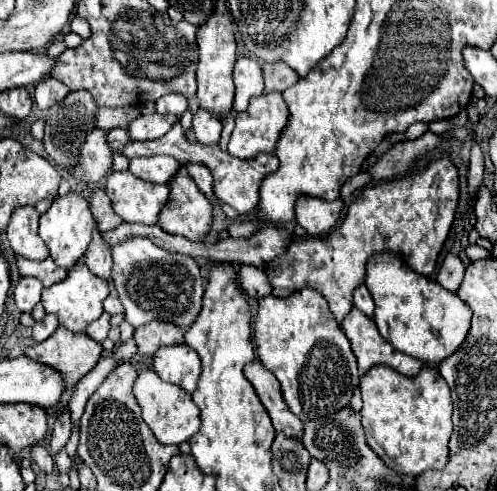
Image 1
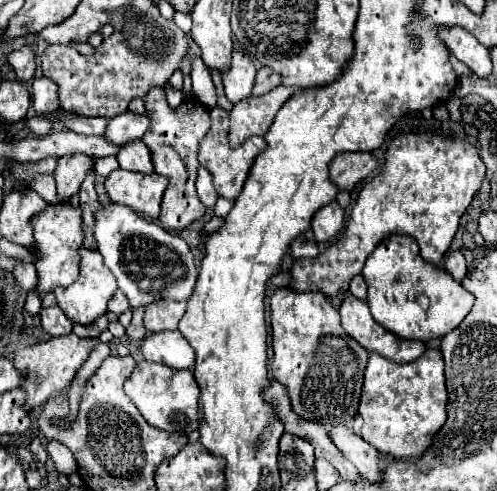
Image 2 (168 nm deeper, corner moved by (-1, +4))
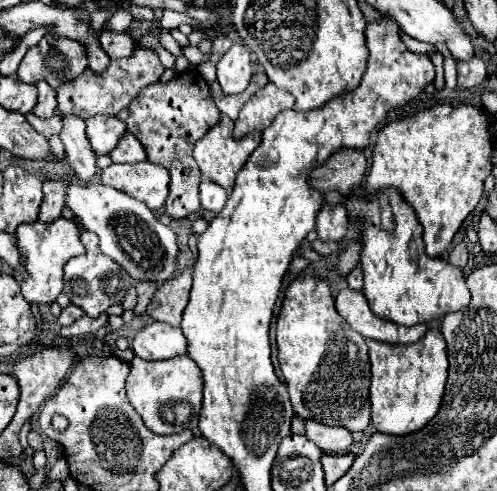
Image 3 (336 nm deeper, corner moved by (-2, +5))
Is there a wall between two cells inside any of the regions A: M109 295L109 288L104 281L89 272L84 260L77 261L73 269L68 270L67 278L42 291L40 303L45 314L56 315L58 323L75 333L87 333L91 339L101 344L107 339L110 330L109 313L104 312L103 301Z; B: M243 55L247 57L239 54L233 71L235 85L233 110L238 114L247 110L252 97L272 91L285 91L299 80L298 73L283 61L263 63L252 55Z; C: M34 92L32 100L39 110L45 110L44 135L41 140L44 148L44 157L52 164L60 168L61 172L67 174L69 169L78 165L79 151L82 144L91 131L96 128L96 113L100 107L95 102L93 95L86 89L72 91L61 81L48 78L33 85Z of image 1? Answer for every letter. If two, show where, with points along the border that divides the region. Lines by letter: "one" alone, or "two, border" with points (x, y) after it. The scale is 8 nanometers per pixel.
A: two, border (104, 312), (93, 320), (84, 331)
B: two, border (263, 63), (261, 65), (261, 73), (264, 93)
C: two, border (70, 90), (62, 99), (45, 110)

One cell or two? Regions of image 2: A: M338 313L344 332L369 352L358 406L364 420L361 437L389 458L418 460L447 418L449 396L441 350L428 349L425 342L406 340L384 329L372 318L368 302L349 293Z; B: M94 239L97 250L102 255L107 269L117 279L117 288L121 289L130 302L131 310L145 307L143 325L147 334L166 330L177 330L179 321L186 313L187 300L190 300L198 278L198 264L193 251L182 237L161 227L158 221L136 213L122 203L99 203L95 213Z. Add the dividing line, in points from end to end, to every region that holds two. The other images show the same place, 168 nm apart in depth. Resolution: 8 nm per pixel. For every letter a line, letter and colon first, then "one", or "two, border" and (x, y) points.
A: two, border (427, 348), (414, 360), (405, 363), (393, 362), (375, 351), (369, 352)
B: two, border (186, 301), (157, 299), (145, 307)

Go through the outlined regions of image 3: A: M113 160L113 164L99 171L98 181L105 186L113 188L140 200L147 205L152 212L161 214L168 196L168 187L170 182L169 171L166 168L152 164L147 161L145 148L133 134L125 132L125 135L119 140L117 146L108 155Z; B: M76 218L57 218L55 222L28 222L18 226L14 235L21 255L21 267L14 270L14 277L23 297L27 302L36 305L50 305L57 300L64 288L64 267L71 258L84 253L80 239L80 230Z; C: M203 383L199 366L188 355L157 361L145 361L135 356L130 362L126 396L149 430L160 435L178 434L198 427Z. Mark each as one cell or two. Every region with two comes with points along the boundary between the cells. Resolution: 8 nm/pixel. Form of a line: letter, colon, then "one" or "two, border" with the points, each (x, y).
A: two, border (146, 161), (130, 162), (114, 163)
B: one
C: one

